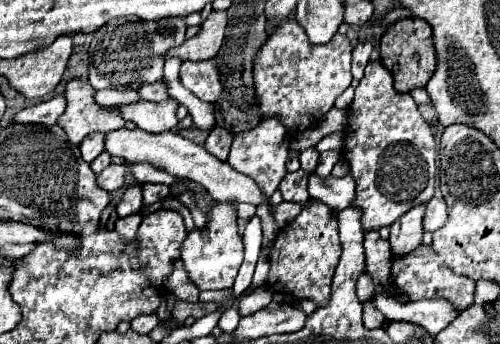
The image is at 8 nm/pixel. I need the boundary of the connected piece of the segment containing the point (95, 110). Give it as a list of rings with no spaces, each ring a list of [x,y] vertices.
[[[72,79],[66,85],[68,107],[58,117],[58,125],[66,131],[74,145],[80,145],[86,135],[94,131],[114,131],[124,127],[124,119],[116,109],[100,109],[92,97],[92,87],[86,81]]]

